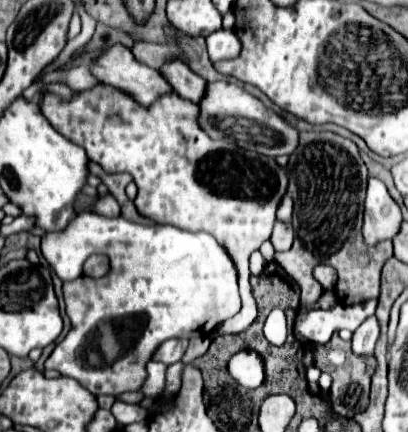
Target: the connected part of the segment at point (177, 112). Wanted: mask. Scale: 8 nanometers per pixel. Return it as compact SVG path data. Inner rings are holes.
M96 83L86 91L76 91L70 101L60 99L52 93L42 93L42 113L52 123L52 127L62 133L72 143L86 149L90 161L98 163L106 173L130 173L138 185L136 207L140 215L154 219L162 225L174 225L186 231L208 231L212 233L218 243L230 253L238 269L238 283L240 283L240 297L242 309L236 317L224 321L214 331L216 335L234 335L244 331L256 319L256 301L250 291L250 271L248 259L250 253L256 251L266 239L270 239L274 221L276 221L276 207L280 205L282 195L286 193L288 177L286 171L272 159L254 151L244 151L234 143L228 141L212 141L200 127L198 127L198 105L186 101L178 95L174 97L160 97L150 105L150 109L142 109L136 101L130 101L126 93L120 89L112 89L112 85Z

